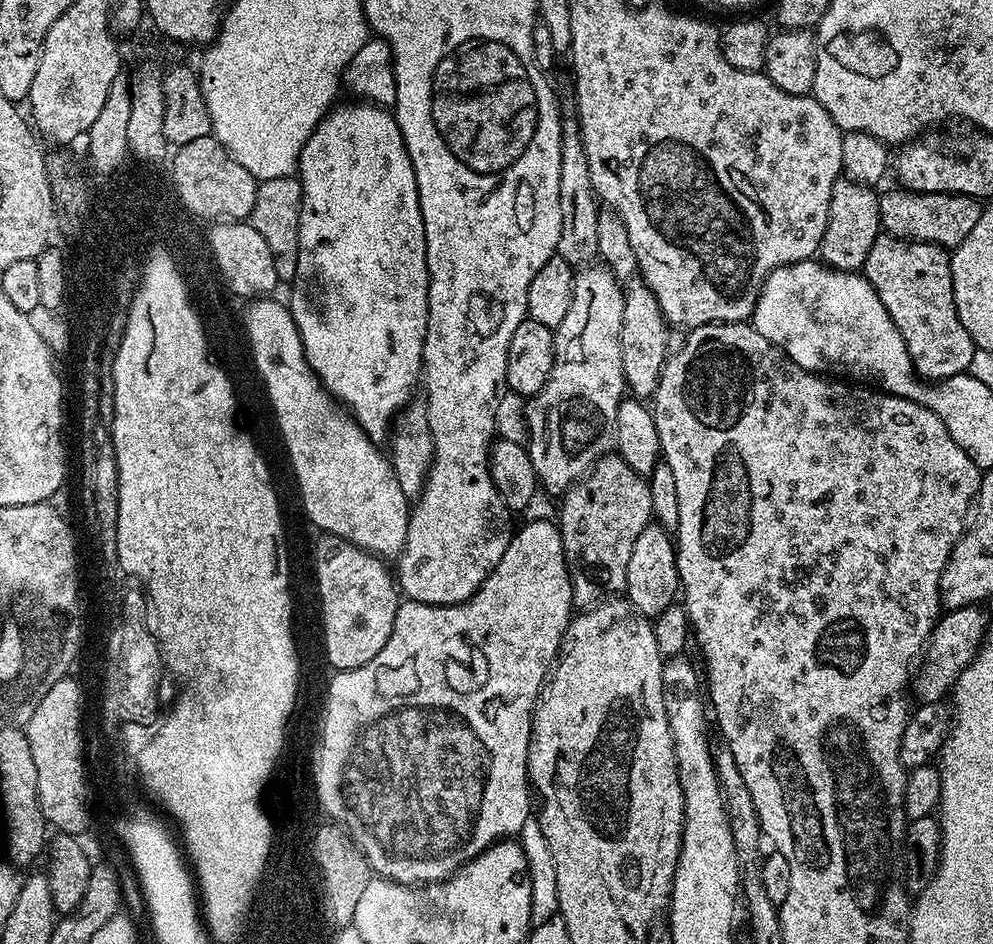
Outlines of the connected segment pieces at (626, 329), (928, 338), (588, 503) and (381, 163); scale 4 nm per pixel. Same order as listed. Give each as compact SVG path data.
M639 278L632 279L624 290L624 307L621 324L621 356L624 383L627 391L636 398L652 398L660 381L660 371L670 355L668 331L670 325L647 284Z
M882 234L866 254L862 275L882 298L890 318L894 318L917 376L935 382L967 372L977 347L956 313L949 249Z
M609 454L603 456L587 476L567 489L562 499L564 501L560 500L558 504L558 527L564 547L564 561L572 583L572 602L577 609L587 610L613 594L624 592L626 566L630 566L630 553L634 550L634 542L653 519L650 486L647 479L631 469L621 456Z
M352 102L356 104L344 104L333 107L320 120L320 125L310 134L306 146L302 146L300 155L300 166L298 169L298 179L302 186L302 202L300 203L300 225L298 226L298 270L295 280L291 281L292 300L290 307L292 317L298 326L298 334L304 343L304 356L308 359L309 366L314 370L314 374L323 384L324 389L331 394L345 409L350 410L351 415L355 416L356 421L362 426L362 430L371 440L377 442L387 441L390 436L390 429L400 411L409 400L413 399L414 392L411 388L415 386L416 380L421 379L422 365L424 363L424 339L426 338L426 326L428 325L428 263L426 262L426 234L424 233L424 223L422 222L422 210L420 209L420 199L418 198L418 182L414 174L414 166L410 162L410 154L406 150L406 142L402 138L402 130L398 126L395 115L387 107L378 104L369 104L367 102Z

